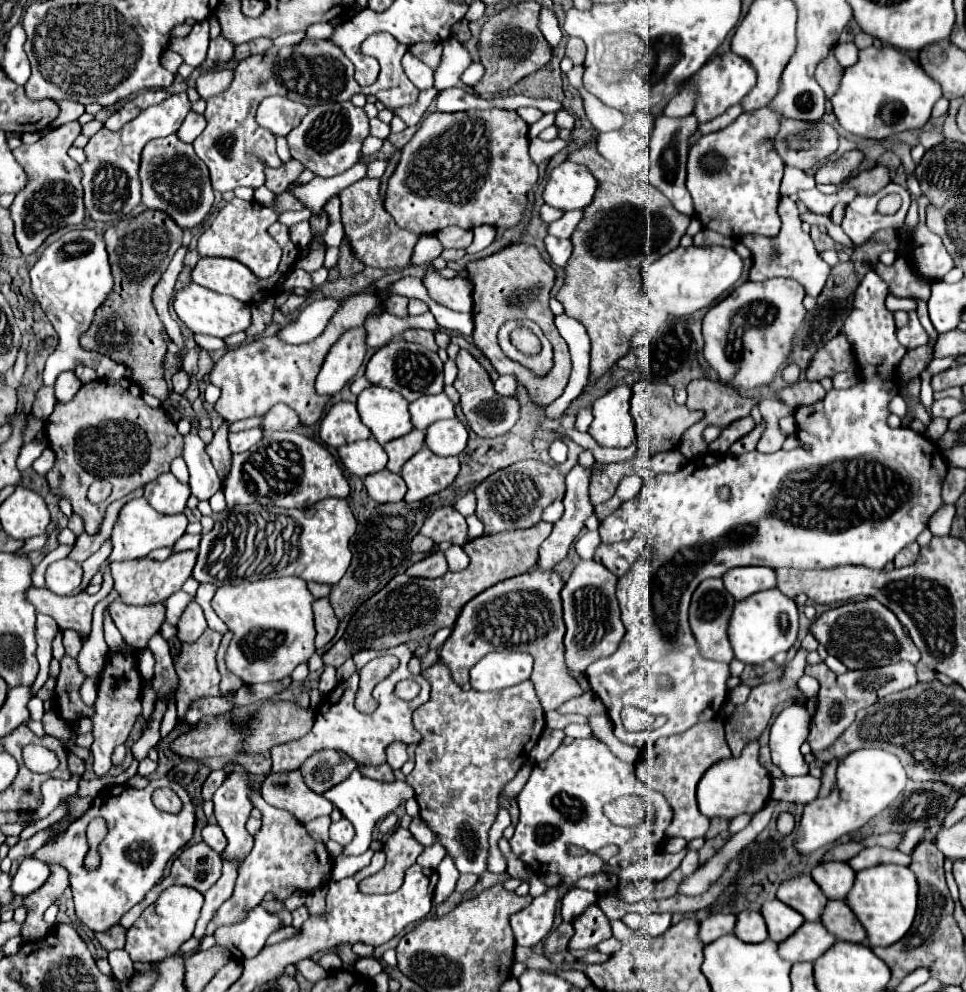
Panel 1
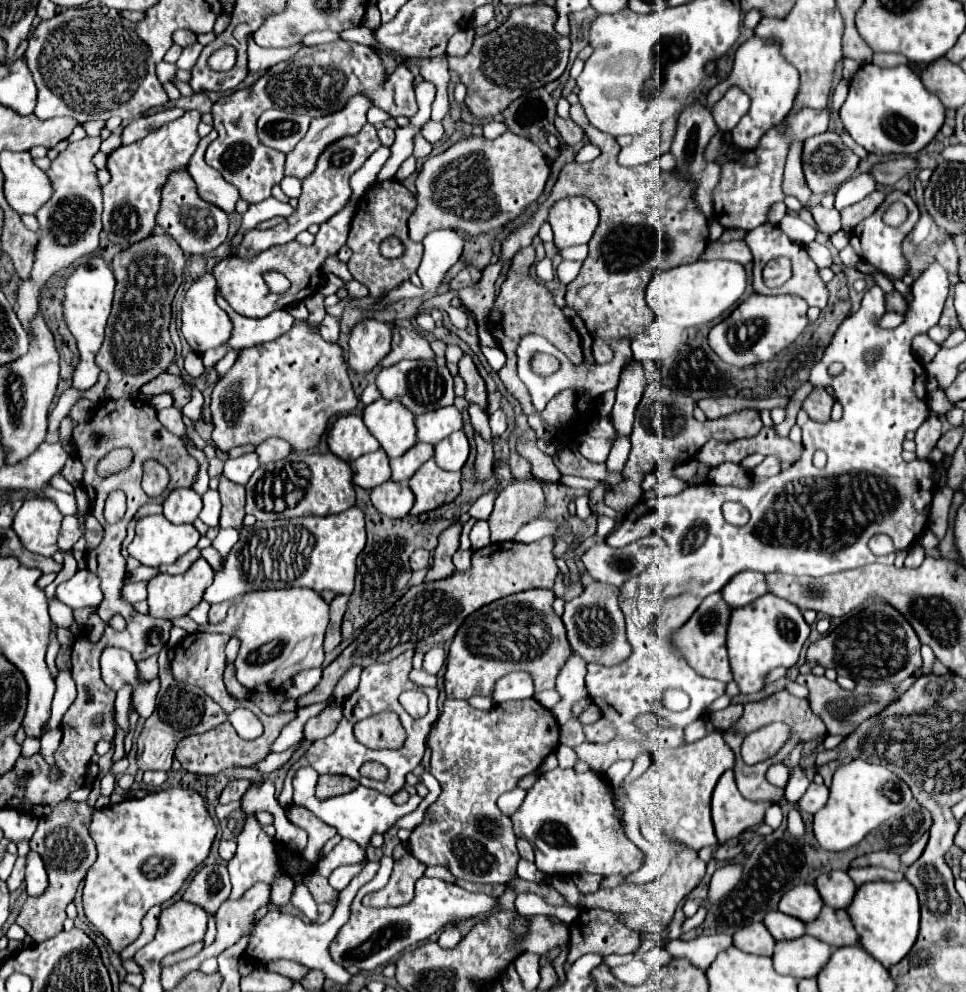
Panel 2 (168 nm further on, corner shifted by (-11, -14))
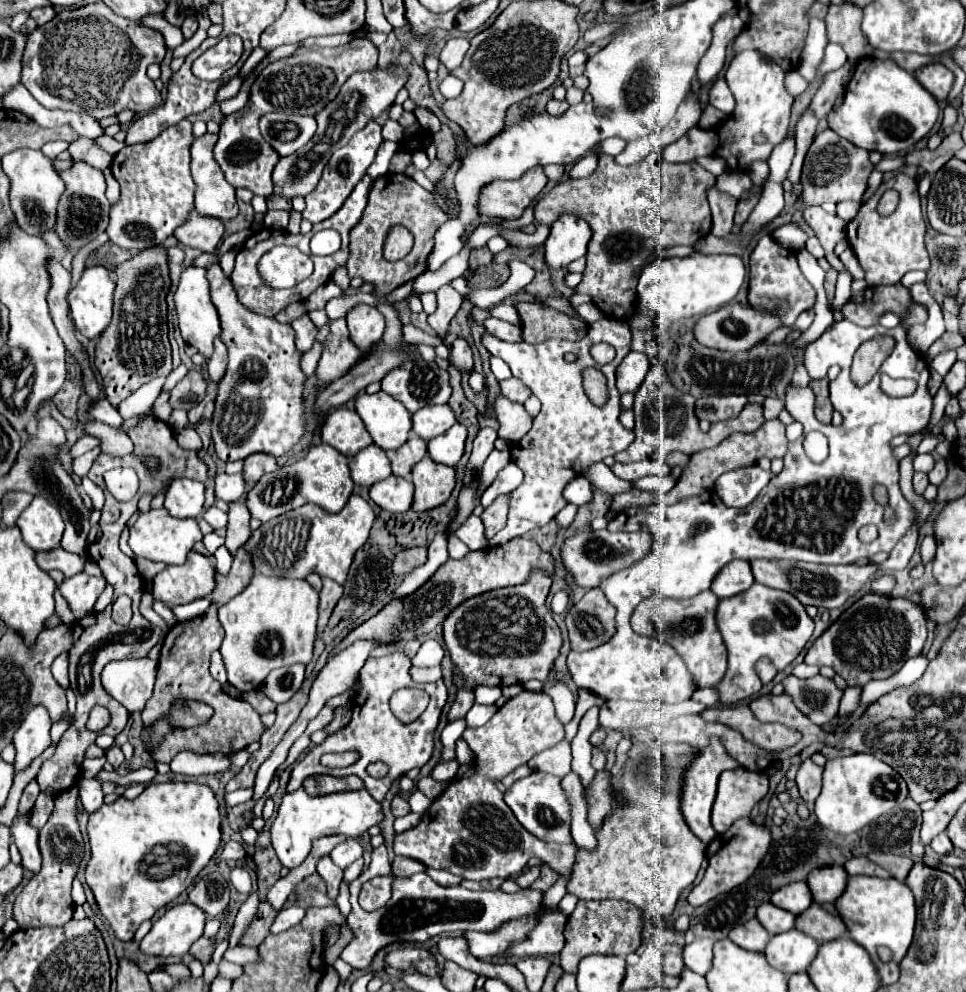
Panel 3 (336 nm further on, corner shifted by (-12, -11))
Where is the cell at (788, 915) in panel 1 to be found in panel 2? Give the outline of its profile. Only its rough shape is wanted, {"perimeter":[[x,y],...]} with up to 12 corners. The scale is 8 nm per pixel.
{"perimeter":[[778,910],[764,916],[774,940],[792,940],[804,934],[802,920]]}

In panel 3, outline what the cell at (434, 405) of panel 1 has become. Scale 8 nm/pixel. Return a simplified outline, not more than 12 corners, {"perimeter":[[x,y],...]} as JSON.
{"perimeter":[[449,405],[423,407],[413,415],[413,433],[423,441],[457,423]]}

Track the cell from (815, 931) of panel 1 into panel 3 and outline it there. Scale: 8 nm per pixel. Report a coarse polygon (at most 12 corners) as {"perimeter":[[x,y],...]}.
{"perimeter":[[791,929],[773,935],[765,955],[787,975],[807,971],[819,943]]}

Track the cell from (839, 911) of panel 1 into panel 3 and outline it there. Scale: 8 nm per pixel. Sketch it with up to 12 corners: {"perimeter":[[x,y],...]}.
{"perimeter":[[813,903],[795,929],[819,943],[847,935],[835,907]]}

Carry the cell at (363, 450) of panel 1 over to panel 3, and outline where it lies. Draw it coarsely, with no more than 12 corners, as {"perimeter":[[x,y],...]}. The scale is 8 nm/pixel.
{"perimeter":[[369,445],[349,461],[357,485],[371,487],[391,475],[385,451]]}

